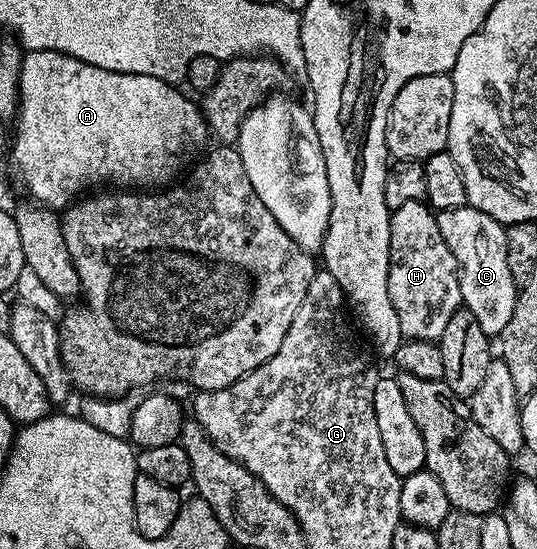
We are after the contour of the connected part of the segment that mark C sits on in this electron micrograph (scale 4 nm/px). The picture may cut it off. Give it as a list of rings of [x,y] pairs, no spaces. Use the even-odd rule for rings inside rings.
[[[470,206],[445,210],[436,215],[435,221],[441,230],[441,238],[445,238],[449,250],[453,250],[453,258],[457,258],[459,263],[462,307],[470,312],[471,317],[477,322],[477,326],[481,326],[481,330],[485,330],[487,337],[499,337],[505,330],[509,318],[513,316],[513,306],[517,295],[517,281],[511,276],[507,258],[507,228],[489,214]]]

